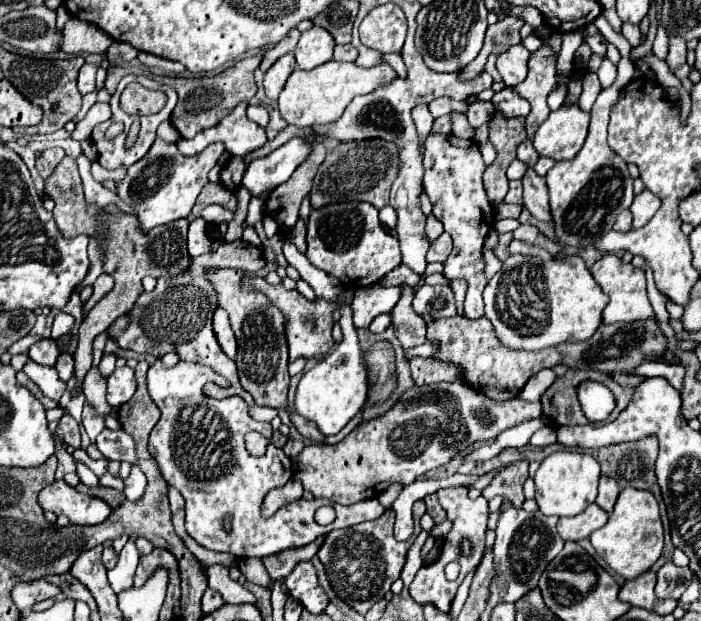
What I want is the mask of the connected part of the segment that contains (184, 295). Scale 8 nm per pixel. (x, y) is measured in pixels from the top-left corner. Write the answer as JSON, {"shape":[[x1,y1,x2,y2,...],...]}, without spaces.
{"shape":[[220,242,220,246,204,256,192,258,190,268,180,276,162,276,156,282,156,288,148,294,142,292,132,308,132,314,126,312,108,328,108,336,116,340,122,350,134,350,138,354,152,354,162,358,168,352,178,352,180,360,202,362,214,368,218,374,230,380,230,388,226,388,226,396,240,396,250,406,254,398,240,386,236,364,222,352,214,330,212,316,218,308,216,290,206,278,206,270,210,268,240,268,240,270,260,270,266,266,266,258,258,246,248,242]]}

